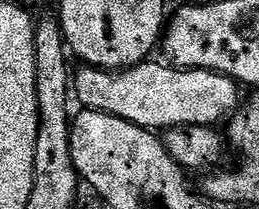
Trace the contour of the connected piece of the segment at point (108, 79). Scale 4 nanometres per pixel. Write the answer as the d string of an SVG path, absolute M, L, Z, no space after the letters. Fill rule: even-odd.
M147 59L141 65L133 65L131 69L115 71L112 69L96 69L82 67L72 77L72 93L82 109L100 111L104 115L116 115L116 119L124 119L128 123L136 123L136 127L144 127L151 131L167 129L185 129L187 125L217 126L217 121L225 122L240 104L238 97L239 82L225 77L222 73L213 73L207 69L176 69L161 60Z

